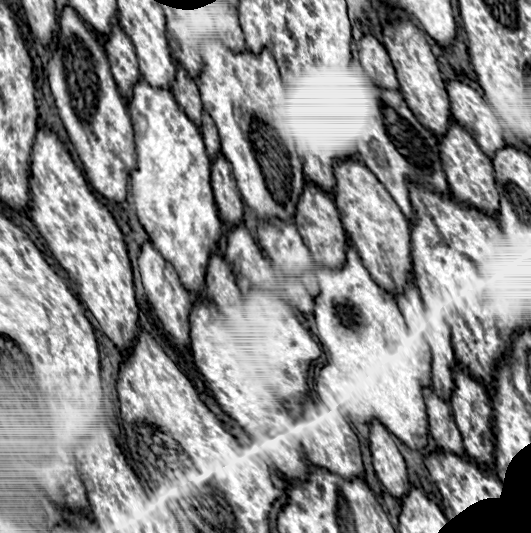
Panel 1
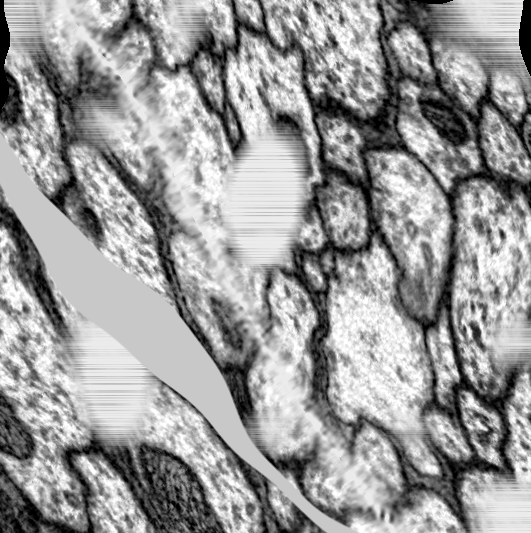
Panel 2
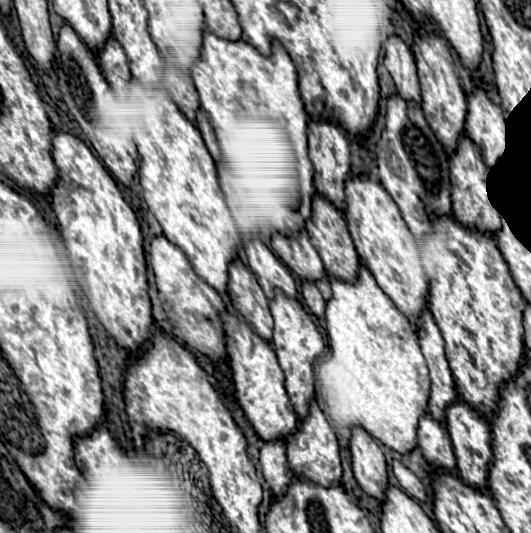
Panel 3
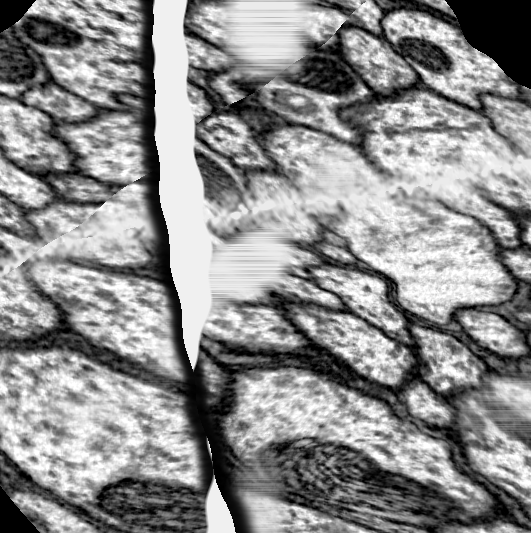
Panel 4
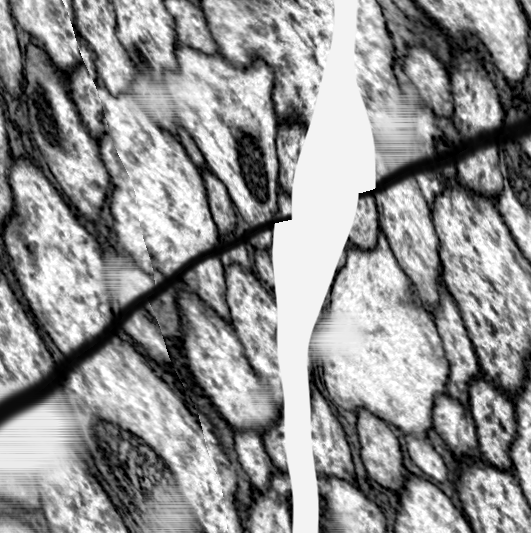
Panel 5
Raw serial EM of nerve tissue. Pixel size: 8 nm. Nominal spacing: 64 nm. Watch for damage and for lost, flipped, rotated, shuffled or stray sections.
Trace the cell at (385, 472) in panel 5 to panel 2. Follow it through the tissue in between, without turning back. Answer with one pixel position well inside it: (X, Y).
(377, 462)

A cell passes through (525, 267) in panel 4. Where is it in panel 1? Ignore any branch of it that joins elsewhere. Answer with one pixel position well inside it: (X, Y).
(442, 425)

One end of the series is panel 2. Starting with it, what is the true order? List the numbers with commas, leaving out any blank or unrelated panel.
2, 5, 3, 4, 1

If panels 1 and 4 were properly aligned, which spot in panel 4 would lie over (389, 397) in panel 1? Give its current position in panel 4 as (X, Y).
(458, 281)

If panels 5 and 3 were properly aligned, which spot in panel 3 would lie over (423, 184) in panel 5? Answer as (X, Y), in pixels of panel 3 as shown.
(411, 225)

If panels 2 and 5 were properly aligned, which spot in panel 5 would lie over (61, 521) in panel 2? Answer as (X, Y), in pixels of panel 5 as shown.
(9, 499)

